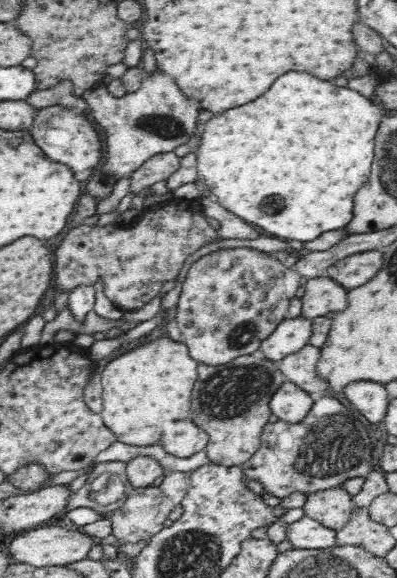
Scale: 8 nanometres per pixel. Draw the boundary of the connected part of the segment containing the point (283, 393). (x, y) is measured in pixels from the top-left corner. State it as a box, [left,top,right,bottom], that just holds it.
[269,382,313,423]

